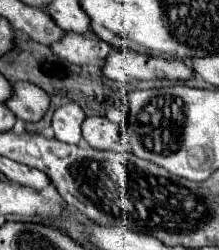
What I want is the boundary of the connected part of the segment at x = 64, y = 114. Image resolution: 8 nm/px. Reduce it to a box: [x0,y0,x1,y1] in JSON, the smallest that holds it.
[52,102,84,144]

